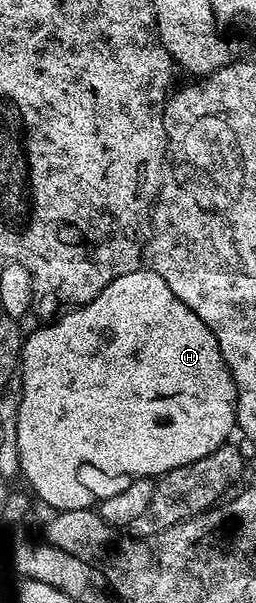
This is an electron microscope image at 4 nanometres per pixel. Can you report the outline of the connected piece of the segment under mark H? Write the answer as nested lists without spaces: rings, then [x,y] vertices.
[[[140,270],[137,272],[130,272],[121,278],[117,278],[113,282],[109,282],[109,286],[105,286],[105,290],[101,290],[101,294],[97,294],[97,298],[93,298],[93,302],[83,304],[80,308],[72,308],[69,312],[64,312],[62,316],[58,317],[54,322],[44,323],[42,326],[36,327],[24,339],[21,349],[21,380],[23,376],[23,394],[18,397],[19,399],[19,418],[17,420],[17,450],[20,454],[20,468],[22,479],[27,479],[26,487],[30,489],[36,497],[40,496],[45,503],[49,504],[53,510],[61,512],[68,512],[69,510],[77,510],[78,508],[88,507],[89,501],[87,496],[83,493],[83,484],[79,481],[79,475],[82,474],[83,468],[91,467],[96,468],[105,476],[112,476],[113,479],[122,481],[124,478],[158,478],[164,472],[173,470],[177,466],[185,466],[189,462],[197,462],[197,458],[205,458],[205,454],[209,454],[213,450],[217,450],[222,444],[228,443],[229,437],[227,436],[236,427],[235,422],[235,383],[231,377],[229,366],[225,362],[225,358],[221,354],[221,346],[217,346],[217,338],[213,334],[213,330],[209,330],[209,326],[205,326],[205,322],[201,322],[201,318],[197,318],[197,314],[193,314],[193,310],[189,310],[185,306],[185,302],[181,302],[181,298],[177,298],[177,294],[173,294],[173,290],[169,290],[169,285],[165,283],[165,278],[161,278],[161,274],[150,270]]]

